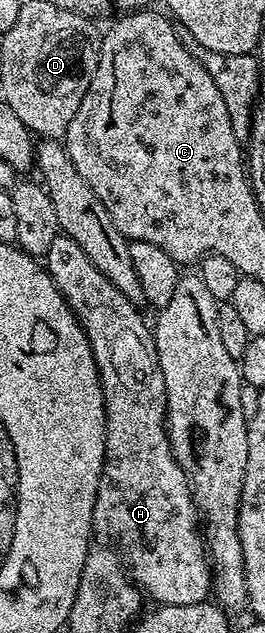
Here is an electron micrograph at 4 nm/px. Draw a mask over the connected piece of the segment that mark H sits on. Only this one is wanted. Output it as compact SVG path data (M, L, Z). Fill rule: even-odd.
M60 233L56 241L52 241L52 249L48 249L44 257L44 266L84 329L102 382L106 414L106 456L96 493L93 534L118 539L116 547L129 574L135 575L133 578L145 588L148 595L150 590L155 604L175 607L205 603L212 595L212 564L203 536L199 528L198 531L194 528L194 515L196 519L200 508L190 486L190 476L180 466L174 450L170 448L164 373L158 364L151 324L142 320L138 312L141 311L139 304L128 301L128 297L124 297L124 293L120 293L120 289L116 289L116 285L112 285L112 281L108 281L108 277L104 277L96 265L92 265L92 261L88 261L84 249L80 249L80 245L76 245L76 241L67 235Z

